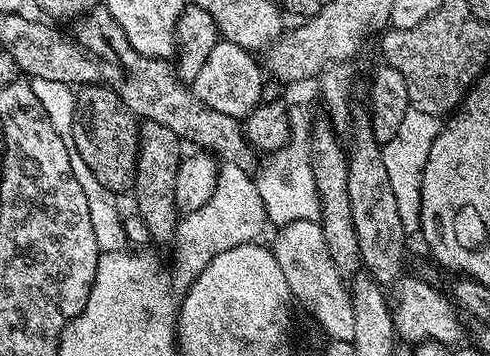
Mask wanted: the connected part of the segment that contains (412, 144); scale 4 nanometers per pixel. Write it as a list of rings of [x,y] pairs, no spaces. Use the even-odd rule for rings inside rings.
[[[408,109],[405,118],[402,120],[401,126],[398,128],[398,132],[394,132],[394,136],[390,136],[390,140],[383,143],[382,146],[382,164],[386,166],[386,173],[390,180],[390,189],[394,191],[394,201],[398,204],[398,213],[402,219],[402,228],[404,233],[409,236],[416,236],[420,234],[420,209],[422,208],[422,172],[426,172],[426,160],[430,160],[430,148],[434,148],[434,140],[438,140],[438,132],[442,125],[441,119],[435,114],[430,112],[418,112],[417,110]]]

